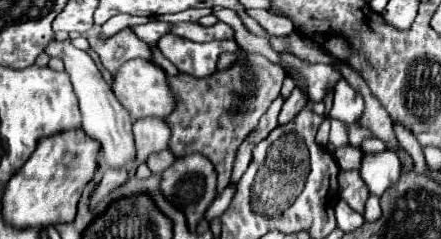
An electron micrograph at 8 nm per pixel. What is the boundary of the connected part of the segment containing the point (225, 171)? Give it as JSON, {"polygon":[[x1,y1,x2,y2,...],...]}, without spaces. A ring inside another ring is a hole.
{"polygon":[[249,54,247,62,235,60,227,70,217,70,207,78,191,78,191,74,183,72,171,76,169,84,177,94,177,108,165,120,173,130,173,136,169,140,169,150,175,152,175,156,187,156,199,152,205,158,209,158,219,174,217,190,221,192,231,180,231,170,239,144,247,138,247,134,251,134,251,130,255,130,259,118,279,96,285,76,287,74,281,66,267,62,267,58,259,54],[247,70,255,74,257,82,255,90,247,86,245,80]]}

